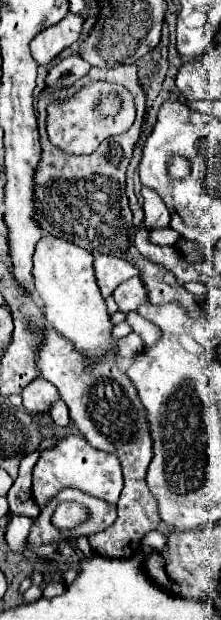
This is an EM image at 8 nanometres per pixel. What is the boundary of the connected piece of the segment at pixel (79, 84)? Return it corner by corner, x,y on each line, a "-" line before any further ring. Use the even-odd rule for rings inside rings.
118,65
116,69
108,67
92,67
86,77
76,81
70,89
60,89
58,101
66,101
72,95
76,95
86,83
90,81
108,81
114,85
124,85
128,91
132,89
134,103
136,103
136,121
134,125
120,135
104,139
98,149
90,155
70,155
54,147
46,133
46,107
54,103
54,97
50,93
40,93
38,99
38,131
40,131
40,145
42,145
42,161
38,165
36,175
36,221
42,227
44,235
54,235
66,241
76,243
82,249
88,249
94,257
98,253
114,255
120,259
126,259
140,271
140,279
146,287
148,301
152,305
162,305
168,301
180,301
192,315
200,315
196,307
196,297
188,293
172,273
166,269
160,269
160,265
152,265
152,261
144,261
136,249
132,249
132,241
136,235
136,229
132,225
132,211
128,207
128,197
124,193
124,181
126,181
126,167
132,157
134,145
140,137
142,129
142,117
144,117
144,101
146,95
142,87
138,85
138,73
136,65
-
98,179
98,181
96,181
-
74,183
74,185
72,185
-
94,183
94,185
86,185

